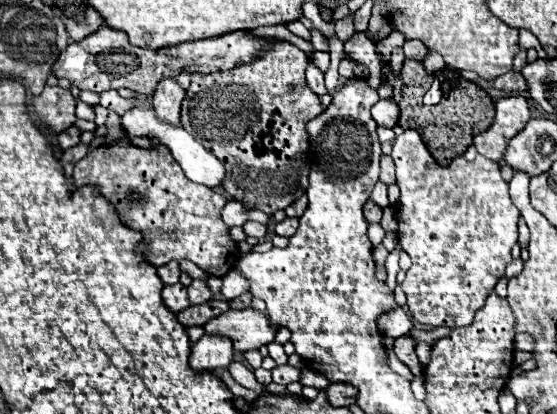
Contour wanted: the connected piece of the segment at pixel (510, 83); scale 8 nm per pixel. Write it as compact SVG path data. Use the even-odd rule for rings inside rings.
M506 72L494 78L492 84L496 90L504 90L504 92L524 92L526 90L526 80L518 72Z

